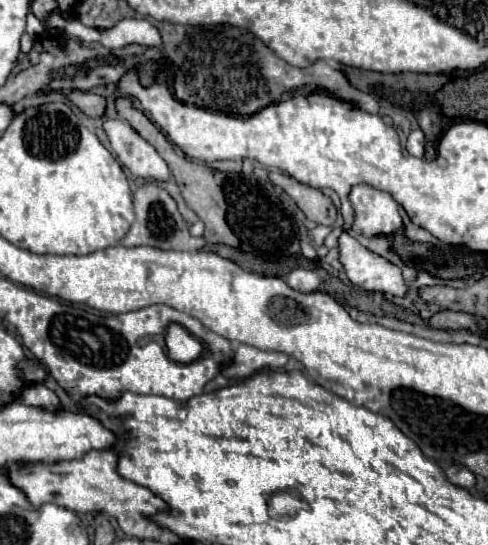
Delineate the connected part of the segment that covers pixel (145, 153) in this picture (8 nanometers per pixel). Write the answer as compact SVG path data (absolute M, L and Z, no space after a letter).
M105 119L105 133L117 159L135 175L149 181L171 181L167 163L127 121Z

